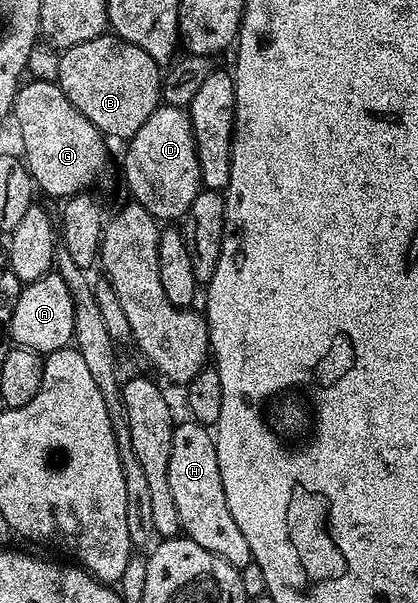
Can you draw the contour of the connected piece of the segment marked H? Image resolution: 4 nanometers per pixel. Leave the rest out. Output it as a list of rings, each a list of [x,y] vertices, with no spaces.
[[[187,418],[185,422],[176,423],[173,430],[173,446],[169,450],[169,490],[173,493],[173,503],[177,505],[177,518],[182,535],[197,542],[197,546],[205,546],[209,554],[229,562],[240,569],[253,563],[249,542],[245,542],[245,534],[233,522],[233,514],[229,514],[229,502],[225,502],[225,486],[221,486],[221,466],[217,466],[217,446],[210,427],[198,424],[196,420]]]

